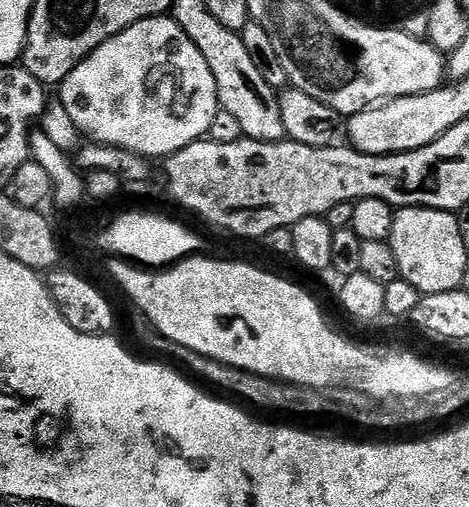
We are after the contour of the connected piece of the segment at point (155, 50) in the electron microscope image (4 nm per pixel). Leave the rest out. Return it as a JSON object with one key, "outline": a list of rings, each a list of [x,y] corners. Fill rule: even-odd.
{"outline":[[[170,16],[146,18],[105,40],[101,48],[69,72],[58,90],[58,101],[73,118],[80,135],[87,137],[88,134],[91,142],[125,148],[148,160],[166,159],[181,148],[206,139],[209,124],[213,124],[213,116],[221,109],[217,84],[213,72],[209,72],[209,64],[205,64],[205,56],[201,56],[197,44],[185,36]]]}

